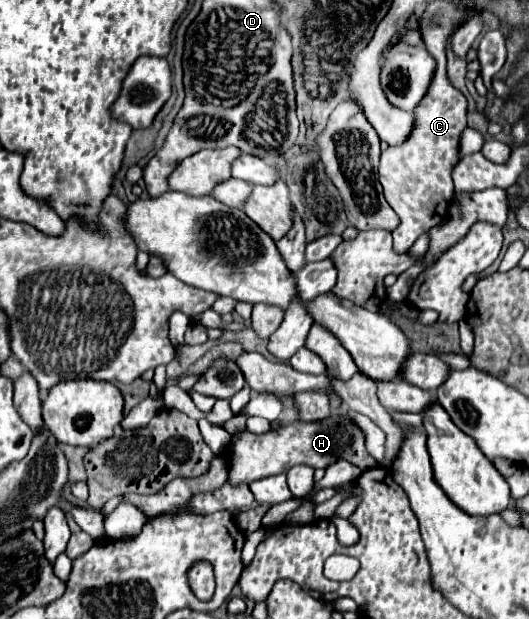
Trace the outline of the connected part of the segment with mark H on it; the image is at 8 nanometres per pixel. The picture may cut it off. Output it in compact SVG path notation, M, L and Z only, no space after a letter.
M330 414L322 422L302 422L296 420L280 430L266 434L238 432L230 442L232 470L228 482L232 484L250 484L254 480L274 476L278 472L288 472L294 464L308 464L312 468L328 468L338 460L346 460L360 470L370 470L376 466L376 460L368 454L364 446L364 432L352 422L348 414Z

